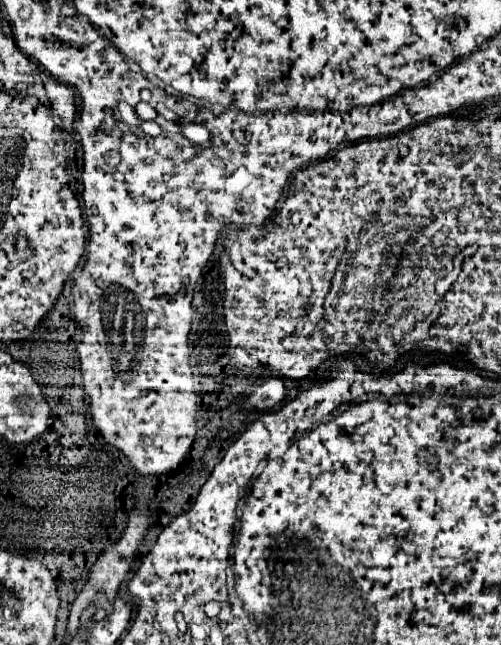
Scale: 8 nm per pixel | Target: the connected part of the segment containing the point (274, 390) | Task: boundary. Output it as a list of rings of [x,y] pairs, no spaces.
[[[266,378],[246,400],[244,410],[270,410],[284,398],[284,378]]]

